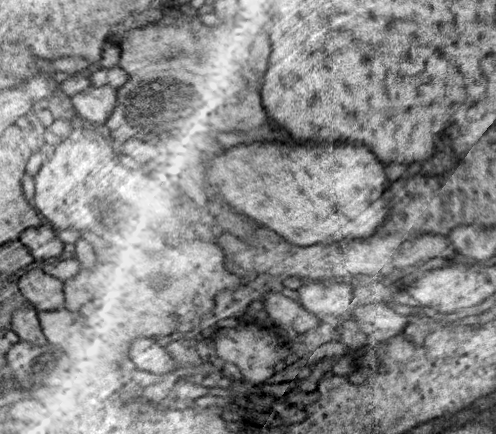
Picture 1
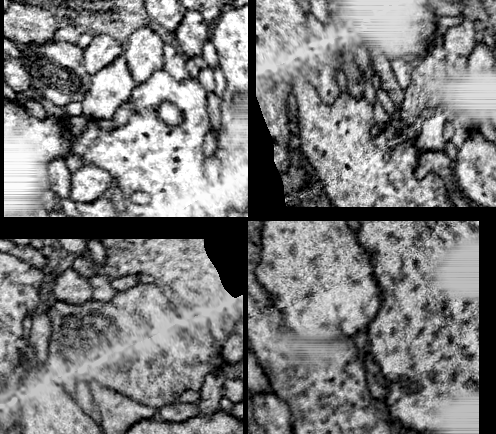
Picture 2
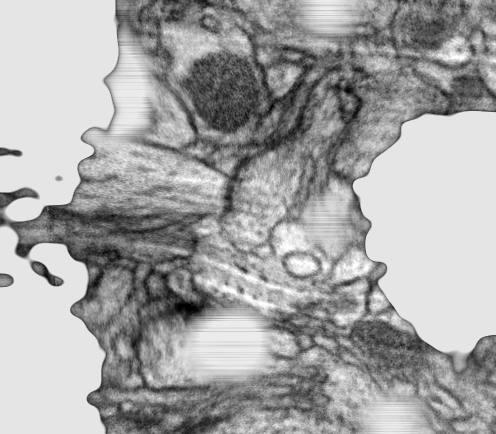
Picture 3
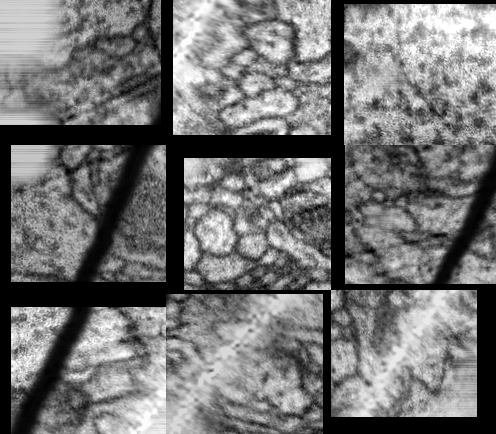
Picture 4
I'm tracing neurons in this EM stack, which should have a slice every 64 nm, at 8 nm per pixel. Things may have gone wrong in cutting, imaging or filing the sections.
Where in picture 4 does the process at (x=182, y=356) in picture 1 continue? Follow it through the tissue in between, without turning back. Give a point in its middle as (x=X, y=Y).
(x=213, y=270)

